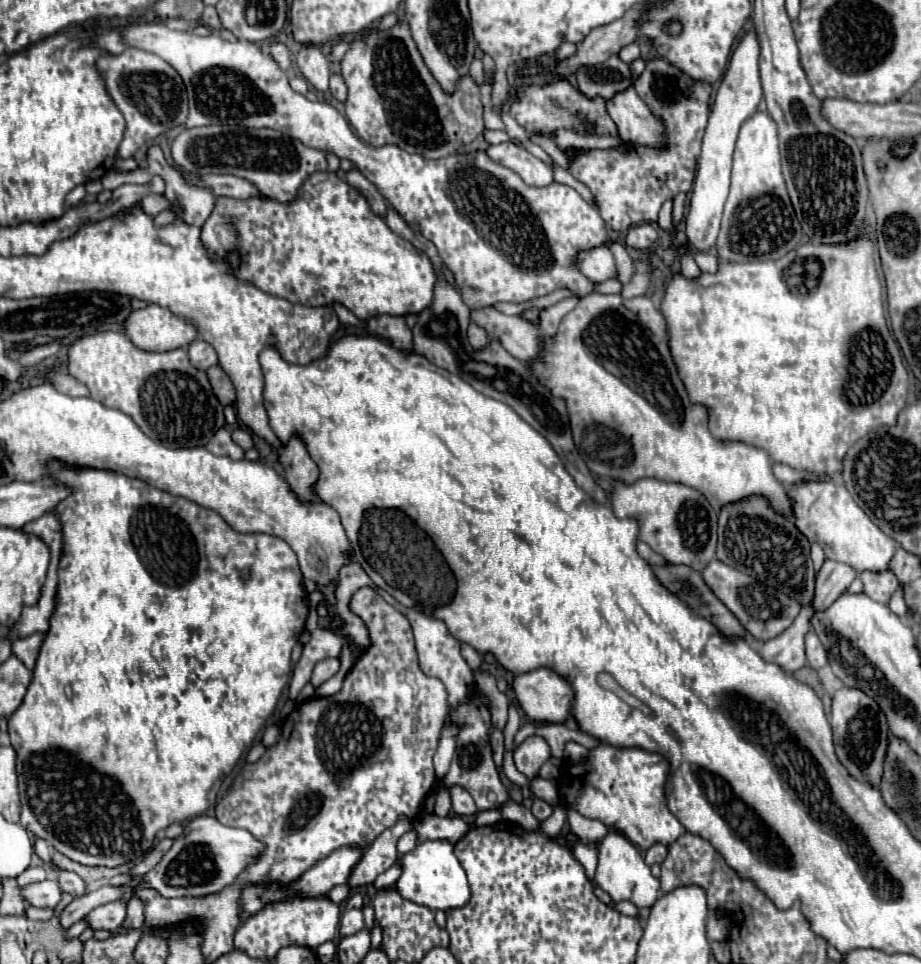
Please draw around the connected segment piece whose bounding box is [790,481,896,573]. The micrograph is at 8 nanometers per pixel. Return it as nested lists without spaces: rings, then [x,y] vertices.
[[[832,481],[802,483],[792,487],[790,495],[796,501],[794,525],[808,541],[820,543],[830,559],[842,561],[854,567],[858,573],[882,573],[890,569],[890,561],[896,553],[896,543],[868,519],[868,515],[854,503],[844,485],[836,485]]]

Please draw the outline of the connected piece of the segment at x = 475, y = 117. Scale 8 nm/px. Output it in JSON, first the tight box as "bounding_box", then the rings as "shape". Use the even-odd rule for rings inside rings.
{"bounding_box":[340,21,484,159],"shape":[[[398,21],[392,29],[372,27],[358,39],[352,39],[350,49],[346,51],[340,67],[342,77],[348,85],[346,117],[350,125],[356,129],[358,137],[372,147],[398,145],[408,153],[418,153],[428,159],[440,159],[458,153],[462,145],[474,141],[478,133],[484,131],[484,105],[480,99],[480,85],[470,75],[462,75],[452,93],[444,91],[428,71],[406,21]]]}

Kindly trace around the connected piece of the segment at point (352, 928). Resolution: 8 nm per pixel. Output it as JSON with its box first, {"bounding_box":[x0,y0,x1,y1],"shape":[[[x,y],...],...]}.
{"bounding_box":[340,909,364,935],"shape":[[[348,909],[340,919],[340,935],[352,935],[364,927],[364,915],[360,909]]]}

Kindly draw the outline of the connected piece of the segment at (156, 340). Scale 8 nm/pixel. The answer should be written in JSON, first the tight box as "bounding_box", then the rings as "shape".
{"bounding_box":[126,305,198,351],"shape":[[[148,305],[132,311],[126,319],[126,335],[144,351],[170,351],[188,347],[198,331],[190,321],[174,315],[160,305]]]}

